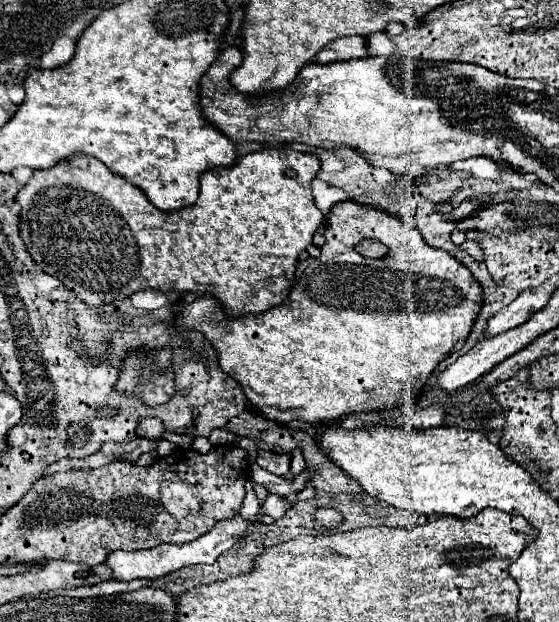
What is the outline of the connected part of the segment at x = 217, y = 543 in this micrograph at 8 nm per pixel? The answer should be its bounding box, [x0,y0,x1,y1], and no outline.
[105,512,263,582]

